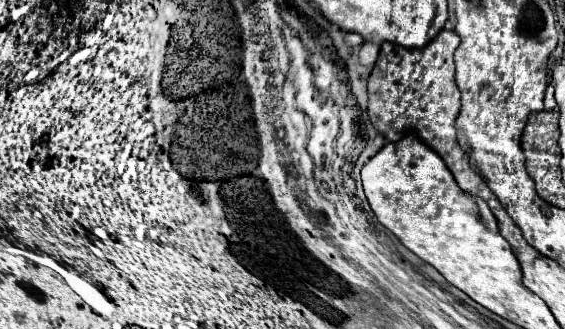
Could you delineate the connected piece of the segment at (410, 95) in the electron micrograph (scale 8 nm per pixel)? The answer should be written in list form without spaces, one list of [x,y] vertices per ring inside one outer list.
[[[442,30],[424,48],[404,48],[400,44],[384,42],[376,66],[368,78],[368,100],[370,100],[370,122],[388,140],[398,142],[406,134],[416,134],[426,146],[442,156],[458,186],[480,196],[486,182],[470,168],[470,162],[462,162],[466,152],[456,140],[454,120],[460,112],[460,90],[454,82],[454,60],[452,54],[458,48],[460,38],[454,30]]]

